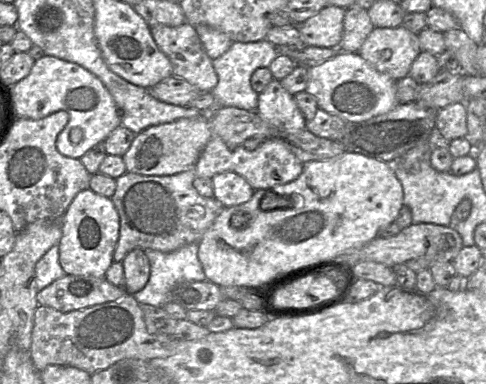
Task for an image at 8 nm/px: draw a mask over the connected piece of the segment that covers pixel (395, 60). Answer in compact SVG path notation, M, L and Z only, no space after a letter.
M401 25L396 28L374 27L358 51L373 68L395 81L409 74L420 52L418 34Z

